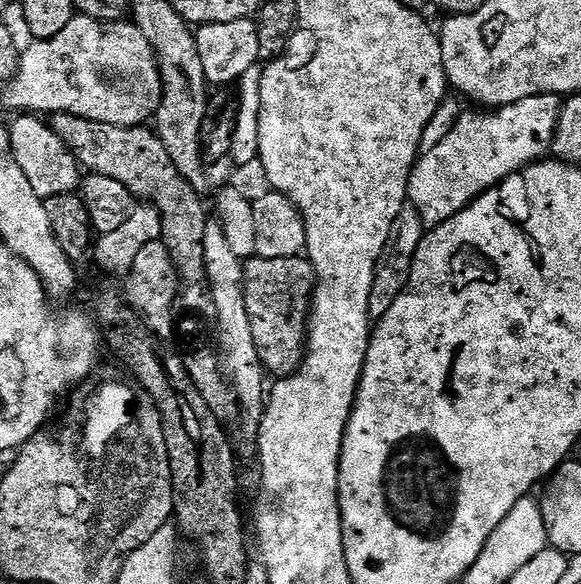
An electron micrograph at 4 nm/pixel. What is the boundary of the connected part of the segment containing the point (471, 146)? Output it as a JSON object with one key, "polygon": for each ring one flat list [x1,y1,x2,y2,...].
{"polygon":[[539,94,530,96,530,100,518,100,518,104,476,112,480,114,462,115,429,150,427,147,421,153,416,159,415,168,412,169,408,202,418,212,425,227,431,228,450,220,450,216,462,212,462,208,469,206,474,199,509,178,511,174,525,170,533,162,541,161,551,151,561,105,561,95]]}

